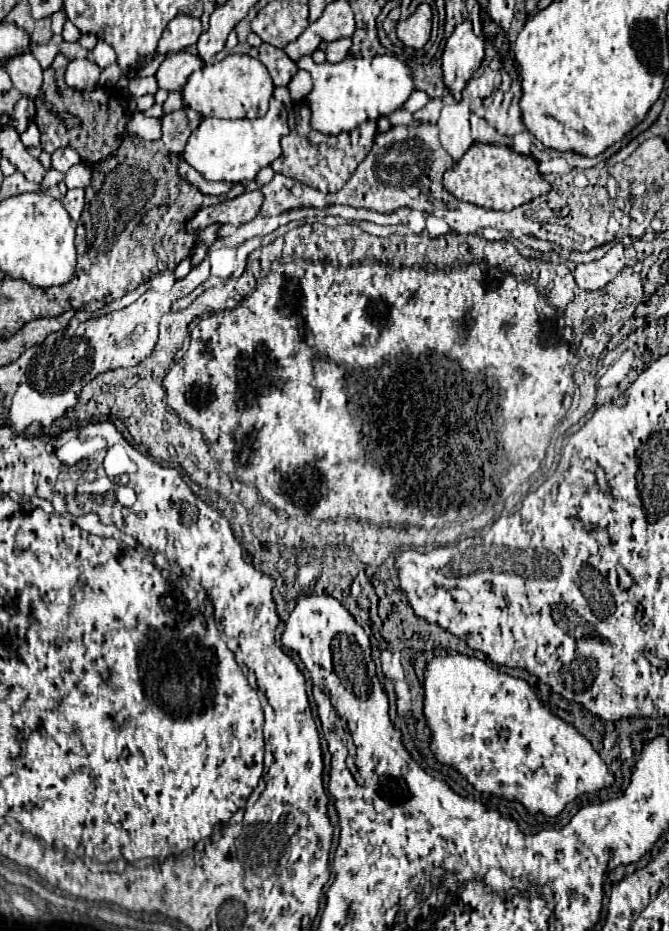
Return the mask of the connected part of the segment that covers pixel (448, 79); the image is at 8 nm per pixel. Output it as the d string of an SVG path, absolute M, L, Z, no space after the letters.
M464 20L454 28L442 52L442 80L456 100L460 100L466 82L480 68L482 58L484 40L472 32L472 22Z

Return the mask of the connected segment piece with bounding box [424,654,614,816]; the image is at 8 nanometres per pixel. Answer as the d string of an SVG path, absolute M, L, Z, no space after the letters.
M448 654L448 656L436 656L428 662L426 670L424 670L424 688L426 688L426 696L424 696L424 716L428 720L428 726L430 730L434 732L434 738L432 738L432 750L438 758L438 762L442 764L450 764L454 766L460 774L464 774L468 778L468 782L478 790L478 792L494 792L494 794L502 794L504 798L508 800L520 800L532 814L546 814L546 816L556 816L564 810L564 806L568 802L572 802L574 798L578 798L580 794L586 794L586 792L596 792L604 786L610 786L614 782L614 776L612 772L608 770L608 766L604 764L604 760L598 756L598 752L590 746L590 742L570 724L566 724L564 720L556 718L540 700L538 696L532 692L532 688L528 686L526 680L520 680L520 678L512 678L504 672L498 672L494 670L490 664L486 664L484 660L478 660L478 658L468 658L468 656L462 656L462 654Z

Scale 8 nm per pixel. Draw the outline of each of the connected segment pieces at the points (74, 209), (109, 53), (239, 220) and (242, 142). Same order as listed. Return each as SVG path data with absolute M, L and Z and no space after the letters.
M74 188L74 190L68 190L64 200L62 200L64 208L68 210L70 218L76 222L82 214L82 208L84 208L84 190L82 188Z
M100 40L96 44L96 48L92 50L92 54L94 54L94 60L96 60L96 64L100 68L106 68L106 66L110 66L110 64L116 62L116 54L114 54L112 46L108 46L104 40Z
M254 190L254 192L244 192L232 200L224 200L220 204L204 206L192 218L186 220L186 230L198 232L210 224L226 224L226 222L242 226L258 216L262 200L264 200L262 194Z
M276 98L270 100L270 110L266 116L256 120L222 120L204 118L200 126L190 134L182 158L196 168L210 182L246 182L252 180L260 168L270 166L280 154L280 138L290 132L286 124L288 112Z

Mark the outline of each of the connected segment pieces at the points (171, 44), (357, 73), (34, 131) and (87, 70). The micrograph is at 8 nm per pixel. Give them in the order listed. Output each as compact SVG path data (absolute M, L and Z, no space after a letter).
M180 14L166 26L166 30L162 34L162 40L158 44L158 54L180 52L180 50L196 44L200 34L202 34L200 20Z
M386 54L374 56L374 58L346 56L338 64L330 64L330 62L316 64L312 56L307 55L298 61L297 66L310 72L313 86L310 94L306 94L302 100L294 102L294 108L300 108L302 104L306 104L312 110L312 116L310 116L312 130L318 130L322 134L340 134L346 130L354 130L358 124L364 124L364 120L378 120L380 116L388 116L394 110L402 108L402 104L412 94L412 70L406 64L402 64L398 58L386 56Z
M30 124L28 130L20 136L24 146L40 146L40 130L36 124Z
M72 60L66 68L66 74L64 74L64 80L66 80L66 86L72 88L72 90L92 90L96 86L96 80L100 76L100 68L96 64L92 64L90 60Z

